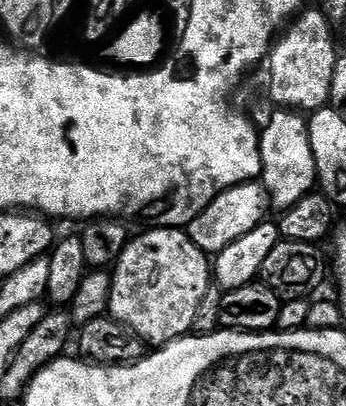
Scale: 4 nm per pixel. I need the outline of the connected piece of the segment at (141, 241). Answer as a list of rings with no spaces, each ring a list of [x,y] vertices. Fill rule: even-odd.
[[[152,227],[149,233],[140,233],[131,238],[124,250],[115,258],[114,268],[111,270],[111,288],[108,291],[107,312],[112,320],[123,325],[128,330],[129,334],[135,335],[141,341],[152,347],[159,347],[166,341],[173,341],[174,338],[187,334],[188,329],[196,321],[196,312],[200,309],[200,300],[204,297],[204,280],[209,280],[210,277],[210,261],[204,252],[202,252],[193,241],[188,238],[187,232],[180,227]]]

